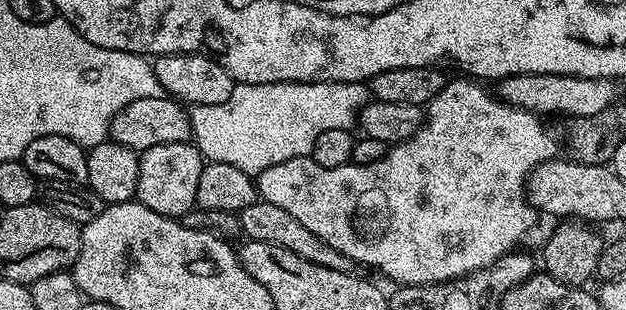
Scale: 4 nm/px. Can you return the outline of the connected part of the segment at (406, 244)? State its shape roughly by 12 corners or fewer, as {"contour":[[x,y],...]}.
{"contour":[[468,76],[365,166],[266,168],[259,197],[393,283],[513,253],[557,157]]}

